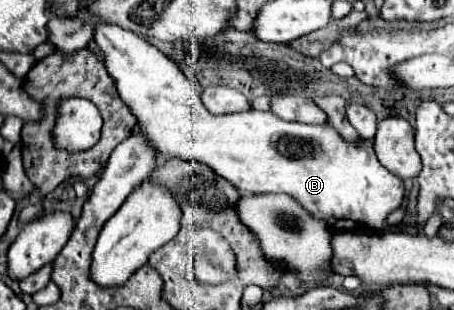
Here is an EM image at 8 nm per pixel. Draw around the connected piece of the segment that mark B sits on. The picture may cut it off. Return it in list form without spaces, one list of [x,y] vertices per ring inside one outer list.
[[[97,20],[93,40],[105,56],[105,68],[109,76],[115,80],[121,100],[129,106],[131,114],[135,114],[137,124],[143,130],[143,136],[147,138],[147,144],[151,144],[151,148],[159,158],[181,158],[181,160],[201,162],[221,178],[229,180],[239,192],[291,194],[313,216],[319,216],[323,220],[347,218],[353,222],[361,222],[373,230],[385,230],[385,232],[393,230],[391,226],[385,224],[385,218],[389,212],[401,206],[405,186],[403,180],[399,180],[387,168],[381,166],[373,146],[367,140],[359,140],[357,144],[347,144],[329,124],[309,126],[309,124],[285,122],[271,112],[259,112],[255,108],[221,116],[209,114],[203,108],[201,96],[197,94],[195,86],[187,80],[185,72],[137,32],[131,32],[127,28],[121,28],[105,20]]]

